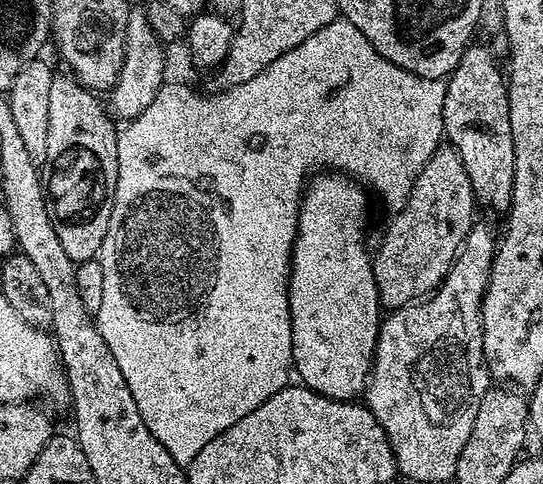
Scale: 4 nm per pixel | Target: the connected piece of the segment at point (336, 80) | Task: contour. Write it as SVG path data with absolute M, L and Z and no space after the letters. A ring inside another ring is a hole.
M339 17L324 25L324 29L312 33L312 37L296 45L296 49L288 49L288 53L276 57L276 61L257 71L248 81L219 90L219 95L197 95L182 83L170 82L163 82L156 97L152 97L152 105L129 120L118 133L118 172L112 213L108 217L108 233L104 233L104 241L96 256L100 273L104 275L104 295L96 313L96 322L100 337L104 337L104 345L112 349L112 357L116 357L120 373L124 373L126 387L140 409L140 417L144 417L144 425L179 465L189 465L196 453L212 441L212 437L236 425L240 417L248 417L252 409L264 405L268 397L280 393L291 382L294 358L288 305L290 255L294 252L294 234L298 232L298 205L304 194L304 180L319 169L333 169L353 177L371 192L374 190L382 198L387 212L400 210L432 153L443 146L446 79L425 79L400 69L384 58L371 45L368 37L356 29L356 25Z

